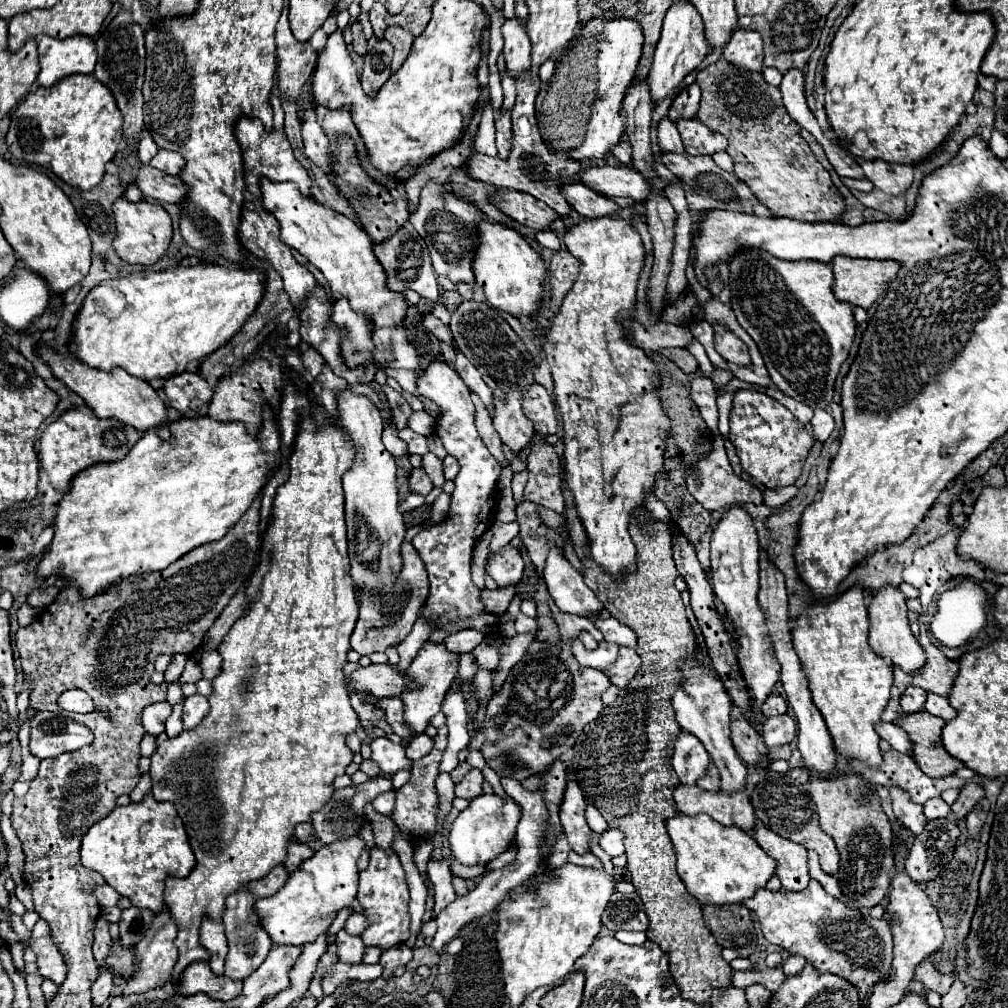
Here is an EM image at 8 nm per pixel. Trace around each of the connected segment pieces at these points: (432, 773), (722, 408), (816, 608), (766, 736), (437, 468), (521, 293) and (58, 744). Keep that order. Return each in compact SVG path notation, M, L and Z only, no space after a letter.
M447 725L437 729L437 737L433 741L435 741L433 751L429 755L421 757L417 763L413 763L411 779L399 791L395 791L397 803L395 803L395 809L393 809L393 815L391 815L391 819L395 821L395 825L399 829L411 829L411 833L417 833L423 839L431 839L433 833L435 833L435 825L437 825L435 779L437 779L437 767L439 767L441 755L443 755L445 745L447 745Z
M725 391L717 397L717 407L719 407L719 431L723 437L727 437L727 417L733 405L733 391Z
M857 583L837 601L805 607L795 619L793 643L809 677L813 701L827 723L837 753L877 767L883 757L879 749L879 735L873 727L881 721L881 711L889 701L893 669L867 643L869 619L863 601L863 587Z
M791 715L769 717L769 719L765 719L765 723L763 723L761 735L763 735L763 741L767 743L767 747L775 747L775 745L791 743L793 737L797 735L795 721L793 721Z
M427 453L427 455L421 457L421 467L425 467L423 471L429 475L429 479L435 485L445 483L445 477L443 477L443 471L441 471L441 459L437 459L433 453Z
M493 221L477 223L477 255L473 257L473 273L477 285L485 291L487 301L511 315L533 315L543 295L545 265L537 251L511 227Z
M43 711L31 721L31 753L39 759L77 751L89 743L93 743L91 729L65 715Z

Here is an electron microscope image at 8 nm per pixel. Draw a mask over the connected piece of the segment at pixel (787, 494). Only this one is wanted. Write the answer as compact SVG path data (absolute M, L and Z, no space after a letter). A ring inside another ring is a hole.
M783 487L783 489L765 489L765 505L771 505L771 507L779 507L783 503L787 503L791 497L795 497L797 493L797 487Z

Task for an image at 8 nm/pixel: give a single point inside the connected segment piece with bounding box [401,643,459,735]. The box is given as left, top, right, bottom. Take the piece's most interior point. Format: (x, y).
(433, 670)

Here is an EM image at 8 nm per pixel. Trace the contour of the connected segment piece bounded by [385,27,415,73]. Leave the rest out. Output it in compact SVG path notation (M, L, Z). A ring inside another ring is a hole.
M391 27L385 31L385 39L393 45L393 73L399 71L399 67L405 63L409 51L411 51L411 45L413 45L413 35L401 27Z

